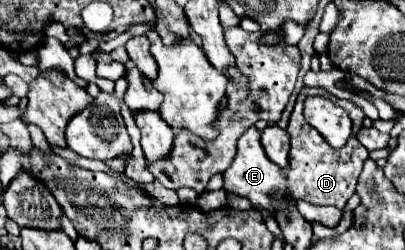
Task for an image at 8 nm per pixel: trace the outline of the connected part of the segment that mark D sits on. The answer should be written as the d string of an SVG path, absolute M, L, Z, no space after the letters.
M303 87L301 93L299 93L299 99L293 107L293 113L291 113L291 119L289 119L289 125L287 125L287 133L291 135L291 151L289 151L289 191L293 191L293 199L303 199L303 201L309 201L313 205L333 205L333 207L339 207L343 209L349 201L349 197L355 193L355 185L357 185L357 179L359 179L359 173L363 169L363 163L367 161L369 153L363 145L359 145L357 141L357 133L361 129L361 121L365 117L363 109L357 107L353 101L349 99L343 99L343 101L337 101L341 103L341 107L349 113L349 117L353 119L353 135L349 139L349 143L341 149L333 149L331 145L327 145L327 141L315 131L309 127L309 123L305 121L303 117L303 99L307 95L325 95L327 91L325 89L315 89L315 87Z

